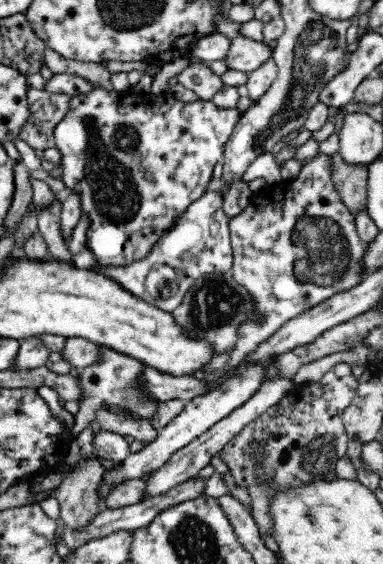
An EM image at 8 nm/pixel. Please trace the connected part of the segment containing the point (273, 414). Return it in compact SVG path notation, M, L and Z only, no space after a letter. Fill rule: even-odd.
M337 363L317 382L301 385L285 403L271 406L259 415L256 420L250 421L225 447L217 454L229 468L235 483L247 488L251 494L252 511L249 512L254 522L258 525L261 535L273 537L273 518L269 514L269 503L279 490L296 488L312 481L332 480L337 478L335 463L345 457L349 438L341 419L343 410L351 403L354 389L357 389L358 380L351 373L351 366L346 363ZM254 449L261 450L263 461L256 467L252 455Z

